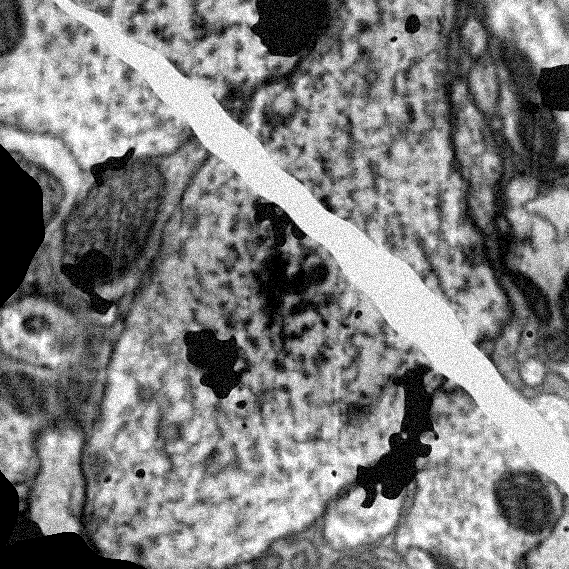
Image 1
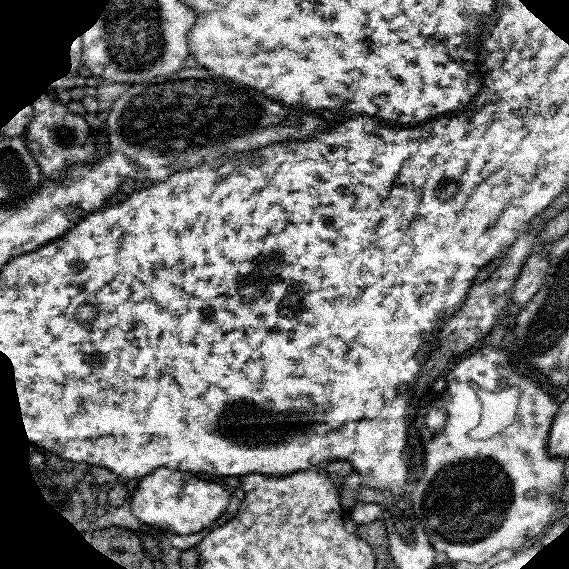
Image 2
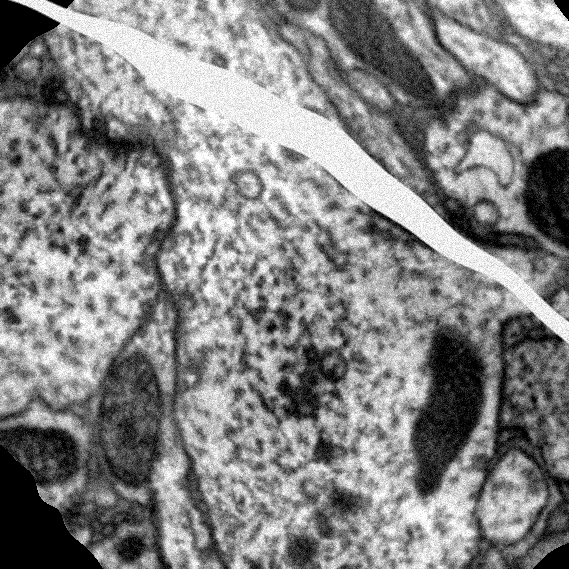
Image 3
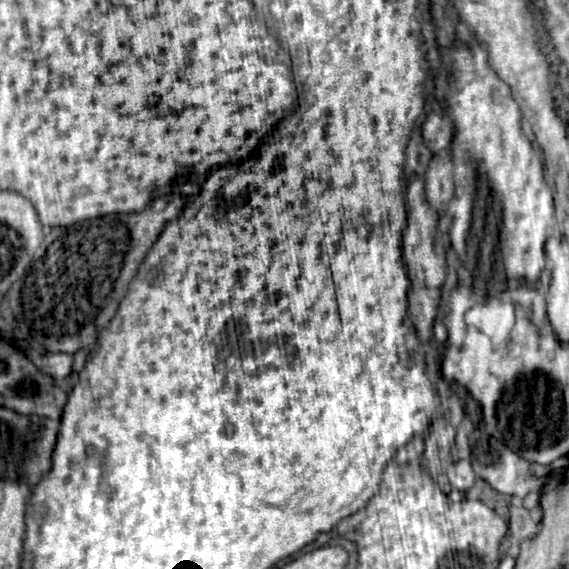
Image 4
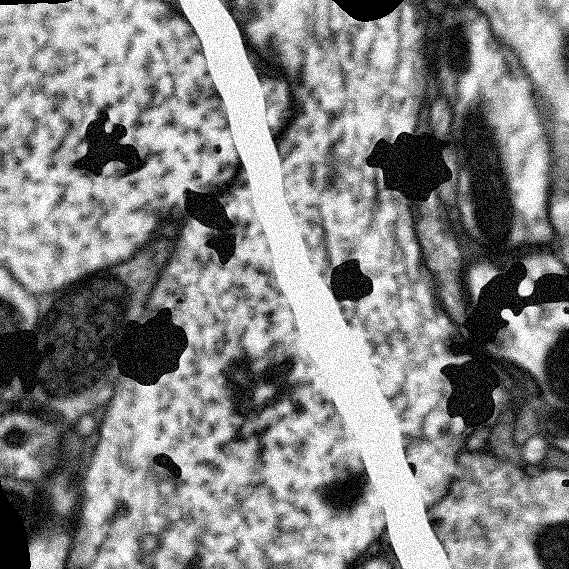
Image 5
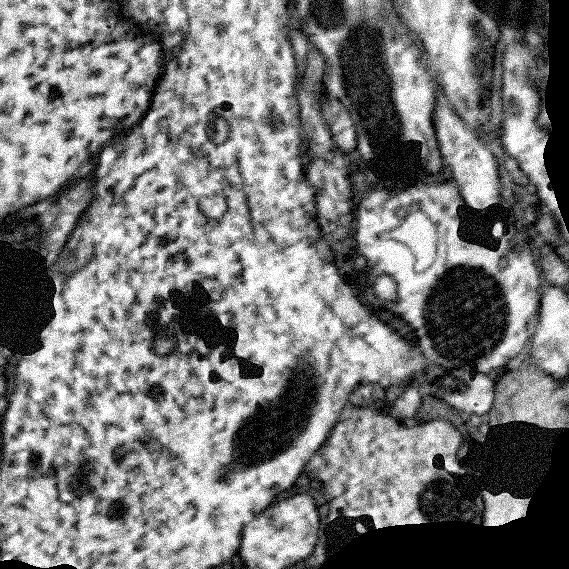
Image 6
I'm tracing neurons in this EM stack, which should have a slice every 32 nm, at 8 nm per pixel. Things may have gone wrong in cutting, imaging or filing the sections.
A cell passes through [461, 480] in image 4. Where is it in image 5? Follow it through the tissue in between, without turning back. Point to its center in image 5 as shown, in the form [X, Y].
[534, 450]

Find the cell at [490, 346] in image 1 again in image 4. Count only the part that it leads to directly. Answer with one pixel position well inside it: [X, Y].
[410, 453]

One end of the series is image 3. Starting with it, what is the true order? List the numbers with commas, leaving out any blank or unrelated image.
3, 6, 2, 5, 1, 4

